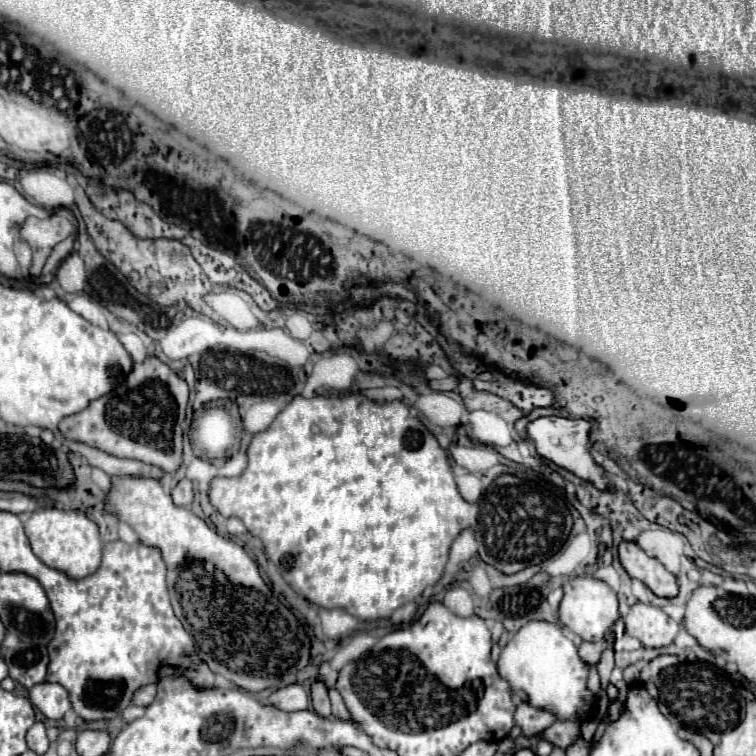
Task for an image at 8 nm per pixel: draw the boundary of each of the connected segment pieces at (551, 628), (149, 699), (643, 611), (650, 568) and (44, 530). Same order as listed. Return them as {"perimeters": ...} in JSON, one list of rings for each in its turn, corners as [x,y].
{"perimeters":[[[[560,605],[557,624],[538,620],[524,624],[502,648],[498,658],[498,672],[510,684],[516,700],[528,702],[536,708],[546,708],[552,714],[556,714],[558,720],[576,720],[576,714],[580,710],[584,712],[582,718],[588,718],[592,714],[594,704],[592,692],[588,690],[588,704],[582,704],[582,700],[586,696],[586,680],[590,666],[582,664],[582,660],[578,658],[578,650],[574,646],[586,640],[582,640],[570,628],[560,626],[564,626],[560,622]]],[[[148,684],[148,686],[142,686],[138,692],[134,692],[132,704],[148,706],[154,702],[154,698],[156,698],[156,684]]],[[[634,604],[624,618],[626,632],[638,638],[646,648],[668,646],[678,634],[680,626],[666,612],[652,604]]],[[[622,542],[618,546],[620,562],[626,568],[626,572],[644,582],[656,596],[660,598],[674,598],[678,596],[678,580],[672,572],[668,572],[658,560],[652,556],[646,556],[642,548],[634,542]]],[[[40,508],[28,518],[24,530],[30,540],[32,552],[46,566],[70,576],[72,580],[80,580],[82,576],[90,576],[98,570],[102,556],[102,540],[98,534],[98,526],[84,514],[64,512],[58,508]]]]}

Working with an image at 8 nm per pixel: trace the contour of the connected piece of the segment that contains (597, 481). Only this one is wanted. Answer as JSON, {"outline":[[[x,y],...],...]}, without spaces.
{"outline":[[[546,416],[546,418],[538,418],[528,424],[528,436],[534,442],[540,456],[544,456],[544,458],[552,460],[556,466],[566,468],[568,472],[580,476],[582,480],[592,482],[598,490],[612,490],[614,484],[612,484],[608,472],[592,458],[592,454],[588,450],[590,430],[592,430],[592,424],[588,420],[572,420],[572,418],[562,418],[562,416]]]}

